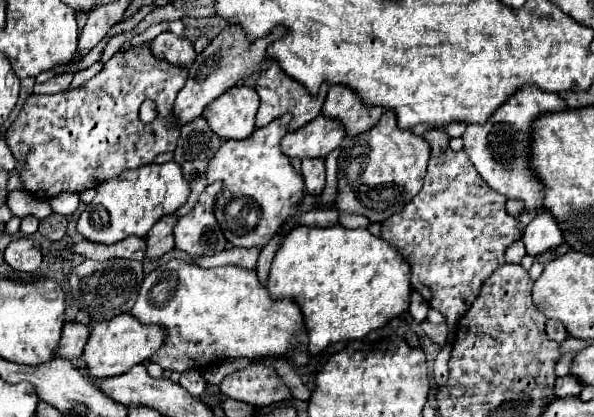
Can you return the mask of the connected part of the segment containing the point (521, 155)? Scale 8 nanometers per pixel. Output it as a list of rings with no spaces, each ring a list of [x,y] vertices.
[[[525,85],[525,89],[519,89],[511,101],[499,107],[485,125],[467,125],[467,131],[463,133],[463,149],[479,175],[507,199],[521,199],[525,203],[525,213],[543,211],[543,193],[547,189],[531,169],[533,123],[541,115],[567,109],[567,103],[559,95],[541,93],[533,85]]]

